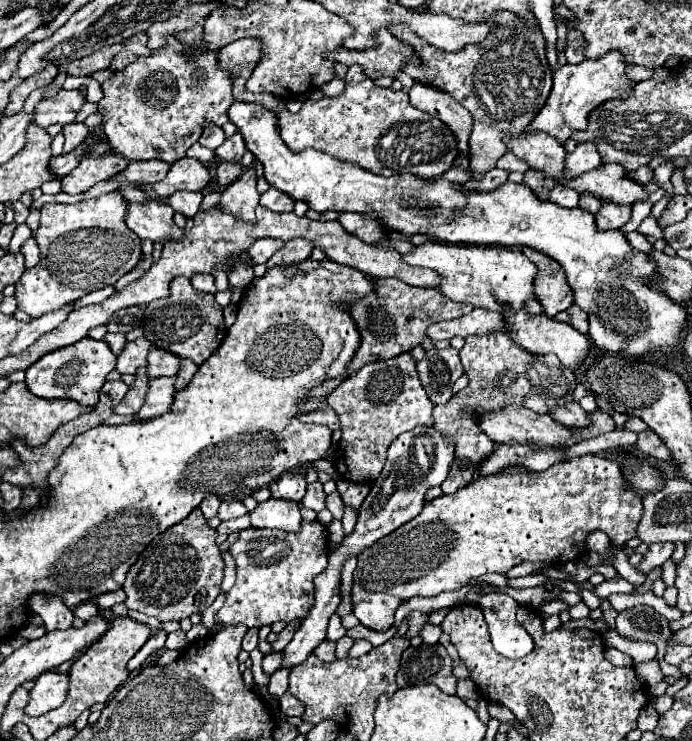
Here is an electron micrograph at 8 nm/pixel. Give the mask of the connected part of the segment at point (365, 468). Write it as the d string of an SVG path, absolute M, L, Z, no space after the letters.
M402 353L394 359L368 363L346 381L342 381L324 399L326 407L338 413L342 437L336 447L334 467L342 479L352 483L370 483L378 479L386 463L386 447L404 431L416 425L432 427L432 407L416 373L416 361Z

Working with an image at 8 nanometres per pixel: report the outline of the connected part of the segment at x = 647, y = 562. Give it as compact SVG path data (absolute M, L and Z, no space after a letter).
M654 543L654 545L648 547L648 551L644 553L644 557L642 557L642 561L636 569L640 573L648 575L652 569L660 567L666 559L670 559L672 551L674 551L674 543Z

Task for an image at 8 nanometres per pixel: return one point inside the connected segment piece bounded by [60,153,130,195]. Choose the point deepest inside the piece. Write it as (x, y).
(90, 171)

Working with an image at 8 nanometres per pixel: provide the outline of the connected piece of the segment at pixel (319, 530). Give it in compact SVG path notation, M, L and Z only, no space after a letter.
M302 521L298 533L248 527L230 545L230 555L236 561L236 583L216 613L218 623L260 629L276 621L302 621L314 605L314 579L328 565L328 531L320 521Z

